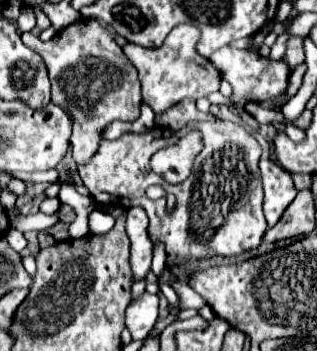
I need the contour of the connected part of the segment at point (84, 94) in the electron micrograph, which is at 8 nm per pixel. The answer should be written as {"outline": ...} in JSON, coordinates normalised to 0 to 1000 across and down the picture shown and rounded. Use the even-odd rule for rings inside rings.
{"outline":[[[249,51],[155,117],[123,114],[98,91],[66,97],[79,131],[117,148],[155,205],[161,285],[180,291],[230,342],[230,456],[268,467],[306,433],[312,376],[356,342],[420,348],[438,336],[445,256],[426,188],[394,165],[382,131],[300,51]]]}

